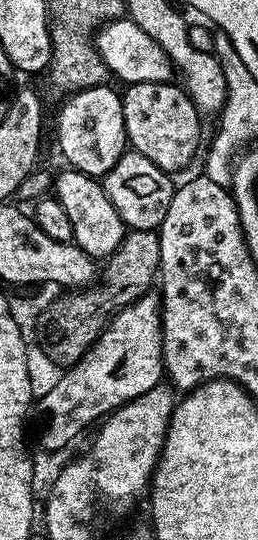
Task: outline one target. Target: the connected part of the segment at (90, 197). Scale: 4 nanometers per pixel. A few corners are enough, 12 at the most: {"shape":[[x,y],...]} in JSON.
{"shape":[[65,169],[52,195],[73,242],[96,261],[122,244],[124,224],[97,178]]}

